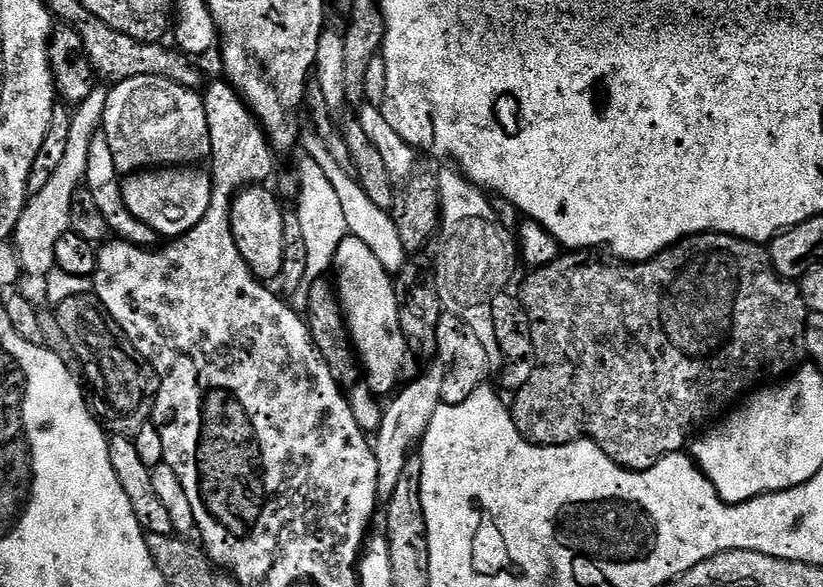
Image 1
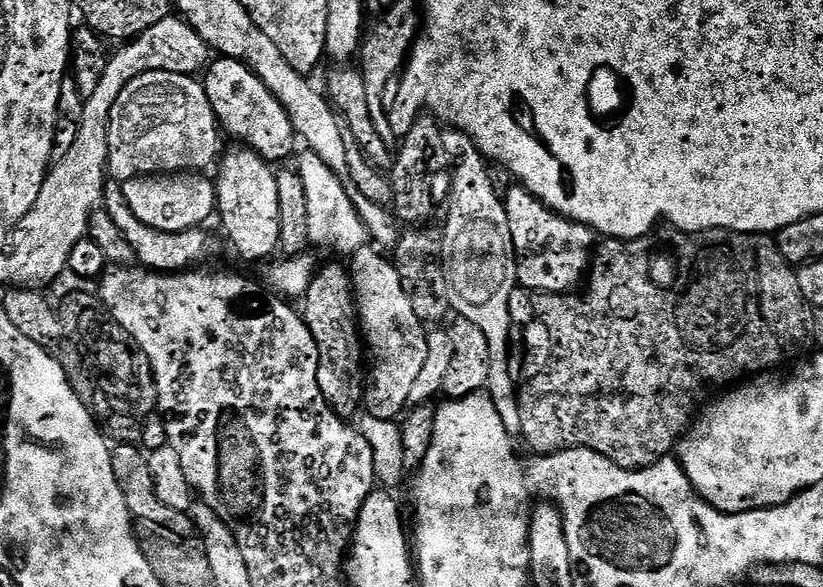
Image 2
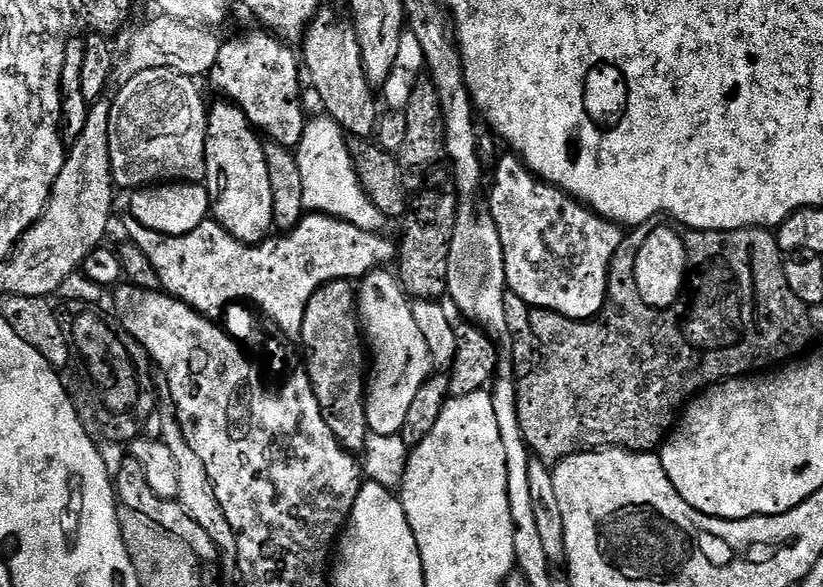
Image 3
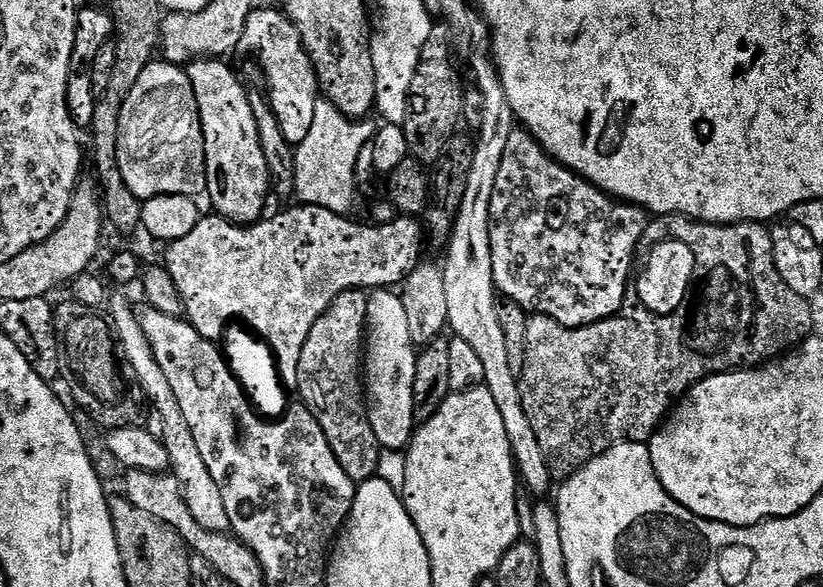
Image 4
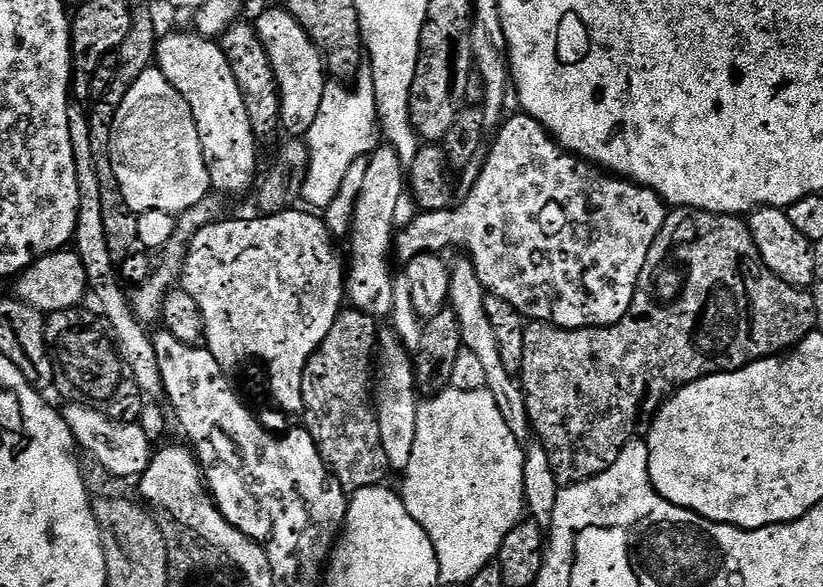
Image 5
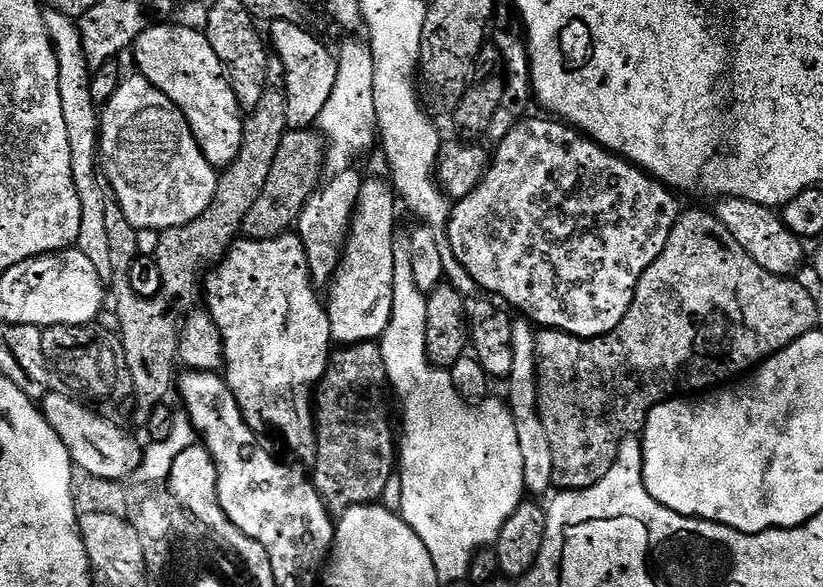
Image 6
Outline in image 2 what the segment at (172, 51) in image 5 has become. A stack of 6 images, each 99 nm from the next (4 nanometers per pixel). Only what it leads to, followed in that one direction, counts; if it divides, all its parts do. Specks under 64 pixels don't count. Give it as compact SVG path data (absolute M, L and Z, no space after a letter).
M239 150L225 155L219 161L220 177L215 177L218 220L224 223L224 232L236 252L244 260L264 260L276 256L279 246L278 184L269 161L256 152Z

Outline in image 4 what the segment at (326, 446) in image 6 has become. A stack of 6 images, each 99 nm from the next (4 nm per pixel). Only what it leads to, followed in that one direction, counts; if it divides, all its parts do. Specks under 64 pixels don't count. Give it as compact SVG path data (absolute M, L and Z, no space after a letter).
M353 290L338 294L334 302L314 322L310 334L303 347L303 359L300 363L300 384L303 384L304 403L312 411L318 426L326 434L330 450L334 458L346 470L352 480L363 482L377 475L379 458L382 453L378 438L374 438L374 430L368 421L368 405L366 389L362 379L362 361L366 351L366 325L368 322L368 297L364 290Z

